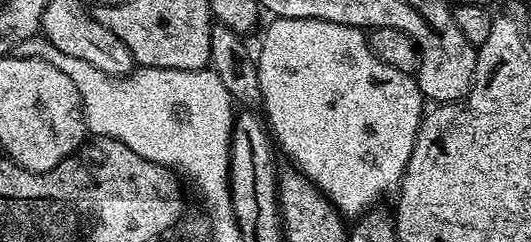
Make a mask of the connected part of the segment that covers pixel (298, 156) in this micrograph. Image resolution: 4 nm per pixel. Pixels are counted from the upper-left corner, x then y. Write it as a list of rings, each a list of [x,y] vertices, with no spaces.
[[[277,18],[271,19],[272,23],[264,30],[264,43],[258,50],[258,65],[260,68],[260,87],[264,97],[263,113],[268,113],[267,125],[271,131],[276,132],[277,138],[284,144],[285,150],[292,158],[291,161],[308,177],[314,185],[323,191],[341,215],[358,216],[369,207],[368,198],[376,198],[386,190],[399,187],[404,169],[410,160],[410,152],[414,152],[414,140],[420,127],[420,120],[426,113],[426,99],[420,93],[420,85],[416,83],[413,75],[398,72],[388,62],[384,62],[372,50],[369,35],[359,26],[347,26],[341,22],[331,22],[322,18]]]

